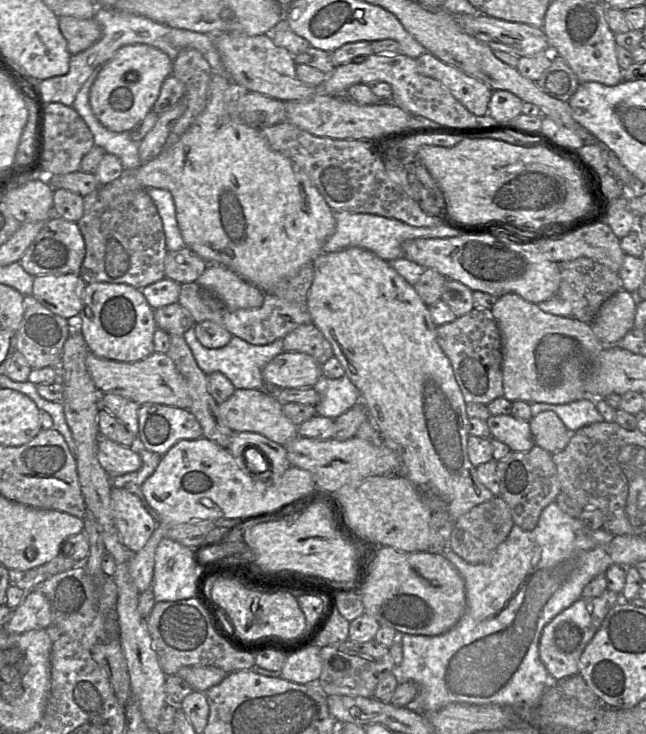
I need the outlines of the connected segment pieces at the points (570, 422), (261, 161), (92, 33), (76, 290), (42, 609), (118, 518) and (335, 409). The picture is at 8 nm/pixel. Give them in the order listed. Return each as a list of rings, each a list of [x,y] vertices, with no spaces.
[[[580,399],[565,404],[530,403],[532,416],[542,411],[554,411],[572,432],[586,425],[603,422],[604,417],[597,410],[595,400]]]
[[[213,72],[208,88],[208,97],[204,111],[193,121],[187,131],[172,146],[164,147],[152,160],[142,163],[131,172],[142,188],[168,190],[174,201],[178,228],[185,246],[191,249],[208,264],[223,265],[234,271],[242,279],[267,293],[273,285],[283,278],[296,273],[301,267],[313,261],[323,253],[323,246],[336,229],[332,209],[326,203],[318,189],[305,172],[286,155],[270,148],[258,129],[247,126],[229,113],[229,103],[236,97],[235,90],[224,73]]]
[[[59,17],[59,28],[71,56],[91,47],[102,35],[100,26],[94,19]]]
[[[39,275],[34,277],[33,296],[52,313],[68,320],[79,314],[86,285],[79,275]]]
[[[31,589],[22,603],[13,610],[4,627],[11,634],[21,634],[30,630],[47,629],[52,624],[51,607],[43,593]]]
[[[112,488],[111,504],[115,524],[126,549],[130,553],[140,551],[152,536],[157,522],[143,507],[140,499],[125,488]]]
[[[345,374],[337,379],[321,375],[313,389],[319,395],[319,402],[314,406],[317,415],[331,419],[336,419],[361,401],[360,391]]]

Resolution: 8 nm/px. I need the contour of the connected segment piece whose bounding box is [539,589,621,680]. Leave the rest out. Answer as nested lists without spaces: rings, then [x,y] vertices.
[[[609,589],[598,597],[581,597],[547,623],[539,641],[539,655],[551,678],[553,678],[552,680],[563,680],[579,673],[581,654],[598,631],[610,609],[620,599],[621,594]]]

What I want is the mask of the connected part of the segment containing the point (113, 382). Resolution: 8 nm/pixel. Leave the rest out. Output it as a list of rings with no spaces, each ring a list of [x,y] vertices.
[[[88,352],[86,366],[95,386],[103,394],[116,394],[138,405],[159,404],[190,409],[192,399],[187,383],[167,354],[154,352],[138,362],[119,362],[97,357]]]

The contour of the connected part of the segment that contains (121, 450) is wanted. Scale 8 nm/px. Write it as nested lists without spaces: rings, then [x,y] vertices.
[[[103,436],[98,440],[97,458],[110,477],[136,472],[142,466],[139,454]]]

